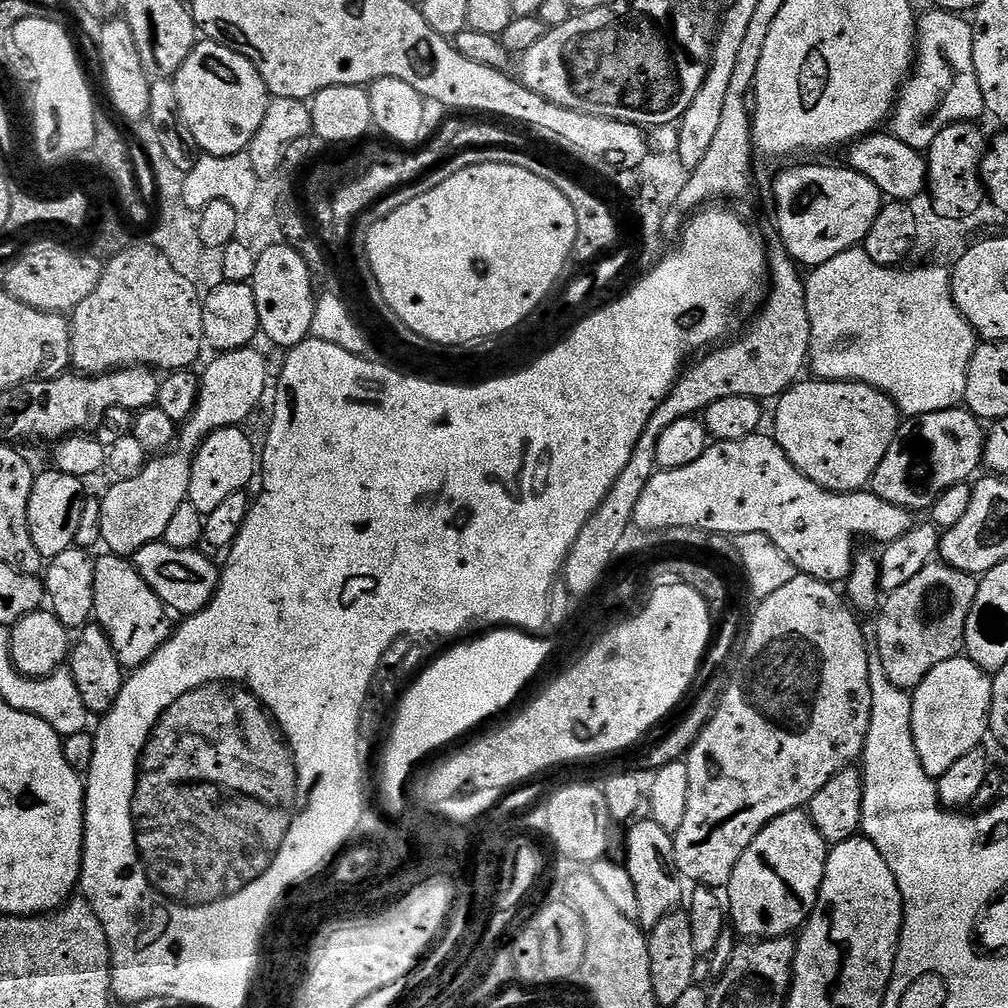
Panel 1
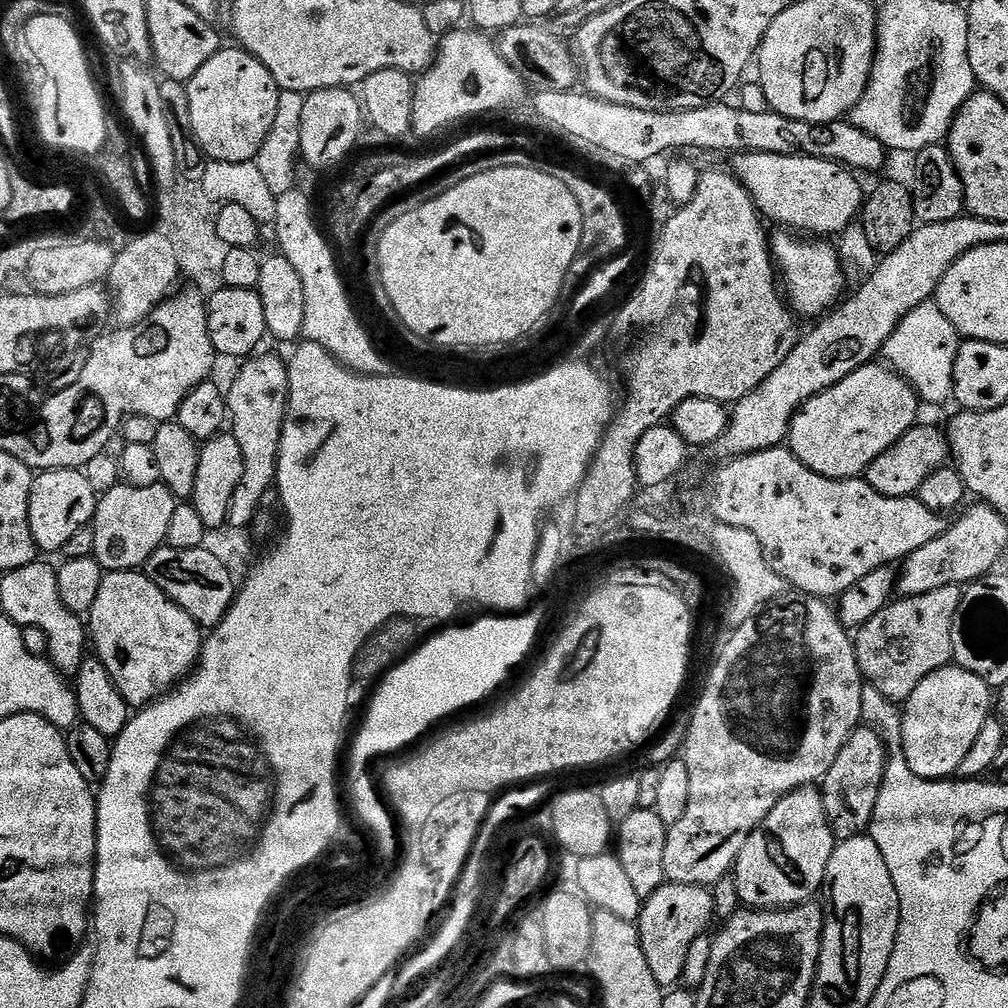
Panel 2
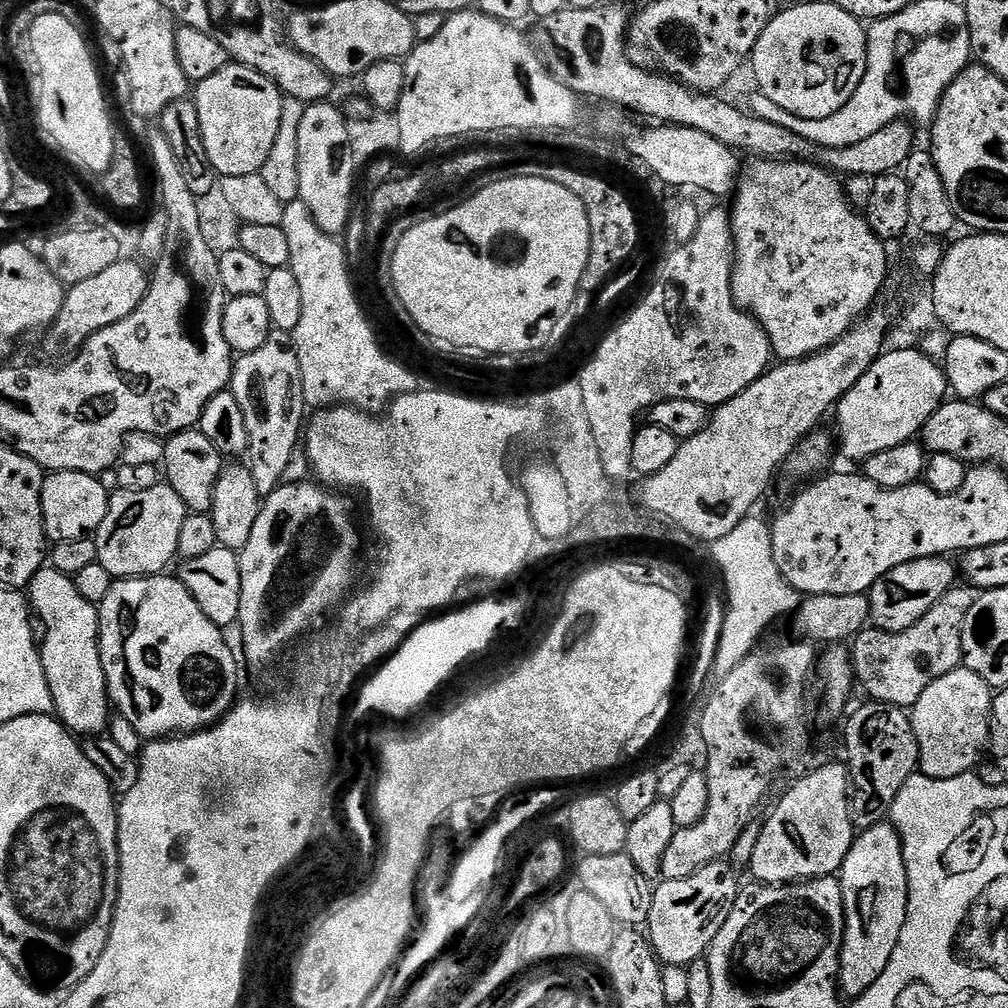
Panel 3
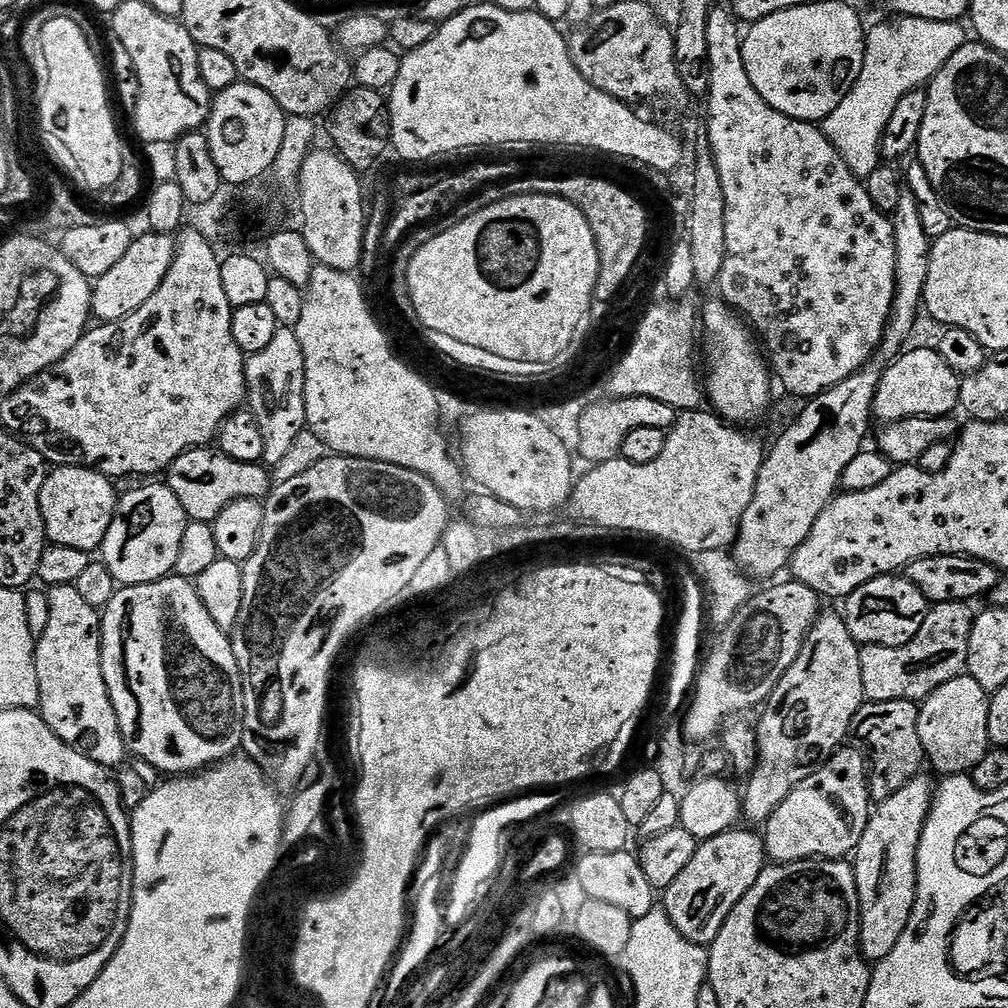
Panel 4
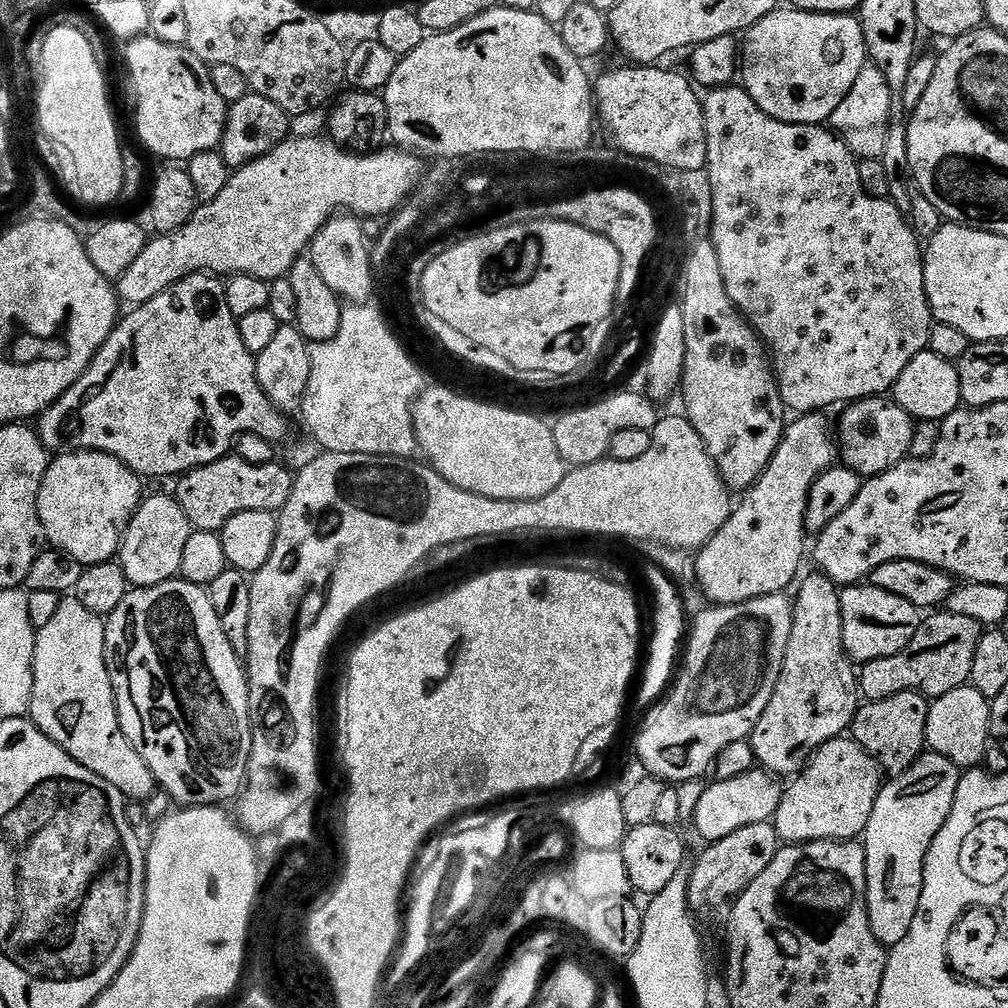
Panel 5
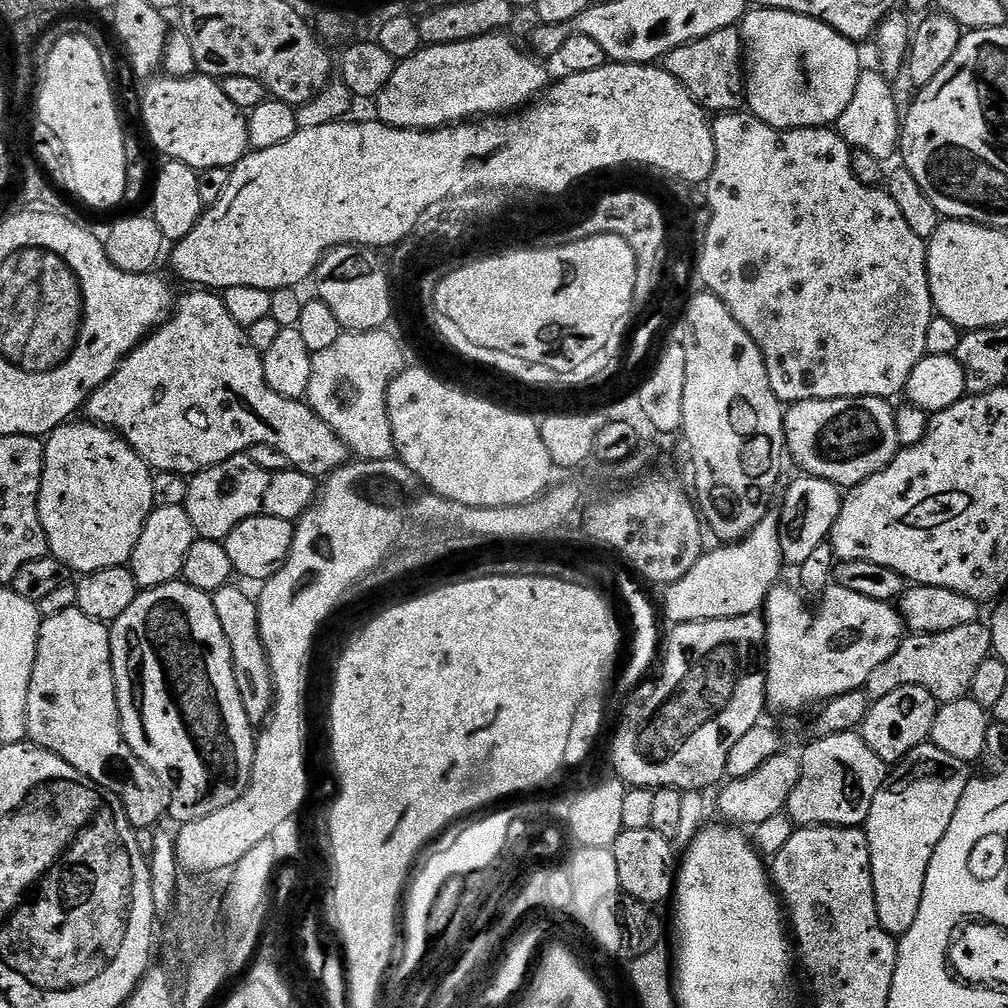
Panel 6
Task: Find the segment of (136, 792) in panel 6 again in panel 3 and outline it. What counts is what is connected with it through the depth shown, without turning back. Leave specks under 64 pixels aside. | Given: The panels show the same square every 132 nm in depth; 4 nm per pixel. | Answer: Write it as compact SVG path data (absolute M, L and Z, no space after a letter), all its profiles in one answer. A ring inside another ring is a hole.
M51 566L40 569L26 589L30 608L42 618L46 634L39 645L46 682L54 698L55 715L77 737L102 733L109 727L110 701L108 683L100 657L100 614L97 605L82 598L71 576Z

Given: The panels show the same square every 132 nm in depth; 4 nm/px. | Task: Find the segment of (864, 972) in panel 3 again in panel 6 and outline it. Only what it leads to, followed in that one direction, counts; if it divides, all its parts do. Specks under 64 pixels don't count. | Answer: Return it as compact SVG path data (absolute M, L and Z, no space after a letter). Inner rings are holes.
M925 742L919 744L905 760L901 760L891 769L878 794L874 794L874 802L870 806L870 814L866 821L872 855L874 898L878 906L878 922L882 922L882 926L891 936L904 936L906 930L914 926L914 918L918 918L930 858L934 858L934 850L938 842L942 842L942 834L946 834L950 818L954 818L954 810L958 810L958 802L962 802L962 794L970 779L968 772L969 765L958 762L958 758L946 754L946 750L938 750L938 746Z

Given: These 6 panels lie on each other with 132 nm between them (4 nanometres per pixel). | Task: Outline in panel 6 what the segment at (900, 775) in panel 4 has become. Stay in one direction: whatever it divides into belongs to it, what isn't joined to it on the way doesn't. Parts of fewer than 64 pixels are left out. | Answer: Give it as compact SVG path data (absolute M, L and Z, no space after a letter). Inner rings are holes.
M902 686L898 690L893 690L891 694L886 694L886 698L875 701L869 707L866 718L861 722L858 731L866 742L866 746L870 746L870 750L874 750L878 758L882 758L889 766L895 766L901 760L905 760L919 744L925 743L931 737L937 707L938 702L934 694L930 694L930 690L922 690L922 686Z

